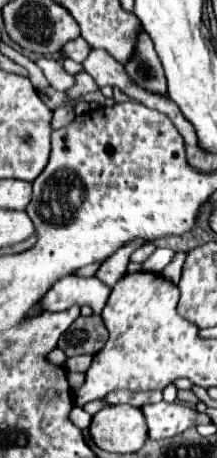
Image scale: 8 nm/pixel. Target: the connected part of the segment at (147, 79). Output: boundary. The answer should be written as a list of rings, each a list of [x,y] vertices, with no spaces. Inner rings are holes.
[[[140,29],[140,35],[138,35],[136,47],[134,47],[134,55],[124,65],[124,71],[126,71],[126,75],[130,75],[130,79],[134,79],[134,83],[140,83],[142,89],[168,97],[162,63],[154,51],[150,35],[146,35],[144,29]]]

